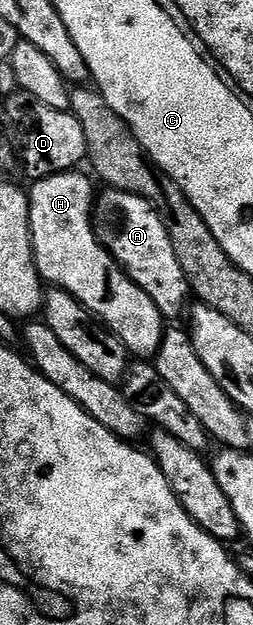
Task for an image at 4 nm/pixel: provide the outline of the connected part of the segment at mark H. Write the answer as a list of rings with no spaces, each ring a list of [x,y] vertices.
[[[83,172],[40,178],[32,185],[35,187],[29,190],[31,248],[35,251],[35,269],[48,287],[72,294],[90,314],[101,320],[106,329],[123,341],[128,355],[139,360],[154,359],[165,333],[163,313],[148,294],[137,288],[119,261],[99,243],[93,225],[96,183],[79,173]]]

